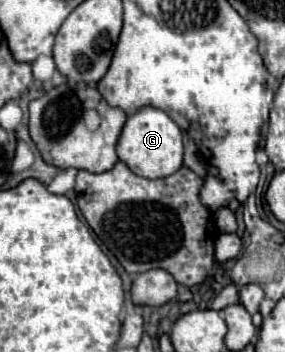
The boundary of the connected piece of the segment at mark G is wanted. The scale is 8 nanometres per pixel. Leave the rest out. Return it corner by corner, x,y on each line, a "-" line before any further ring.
142,108
126,120
116,150
118,158
134,174
144,178
164,178
182,168
182,130
166,112
158,108

